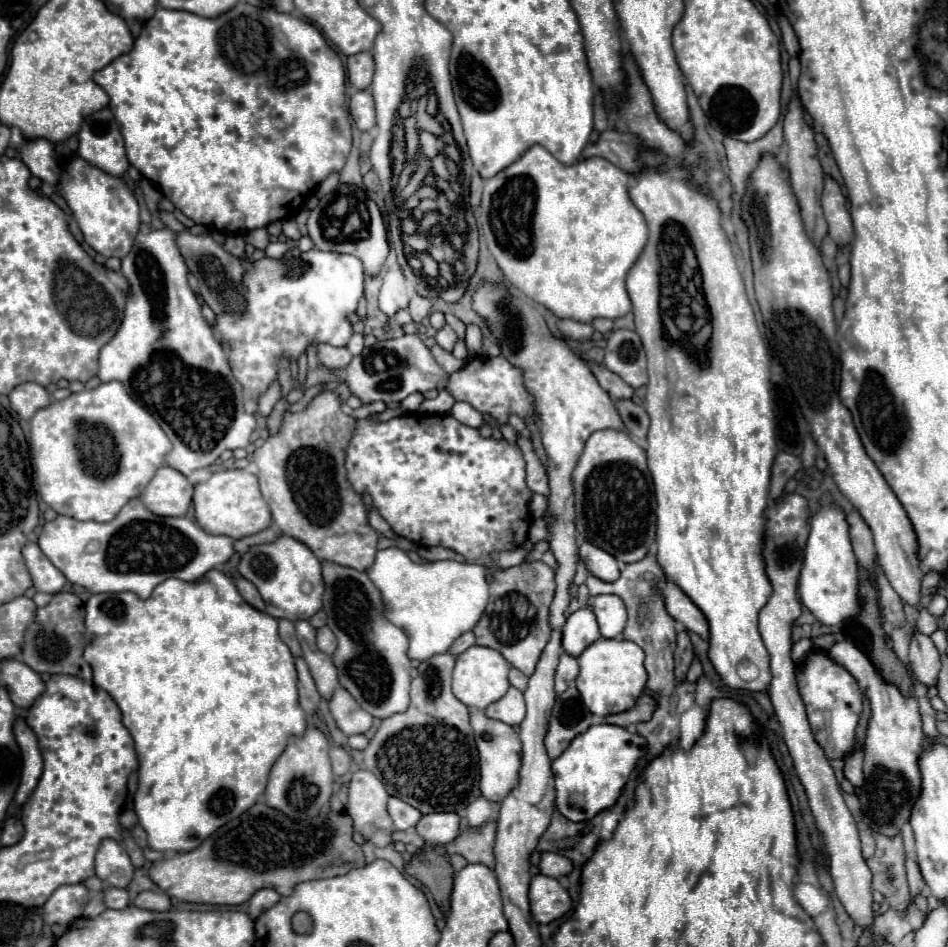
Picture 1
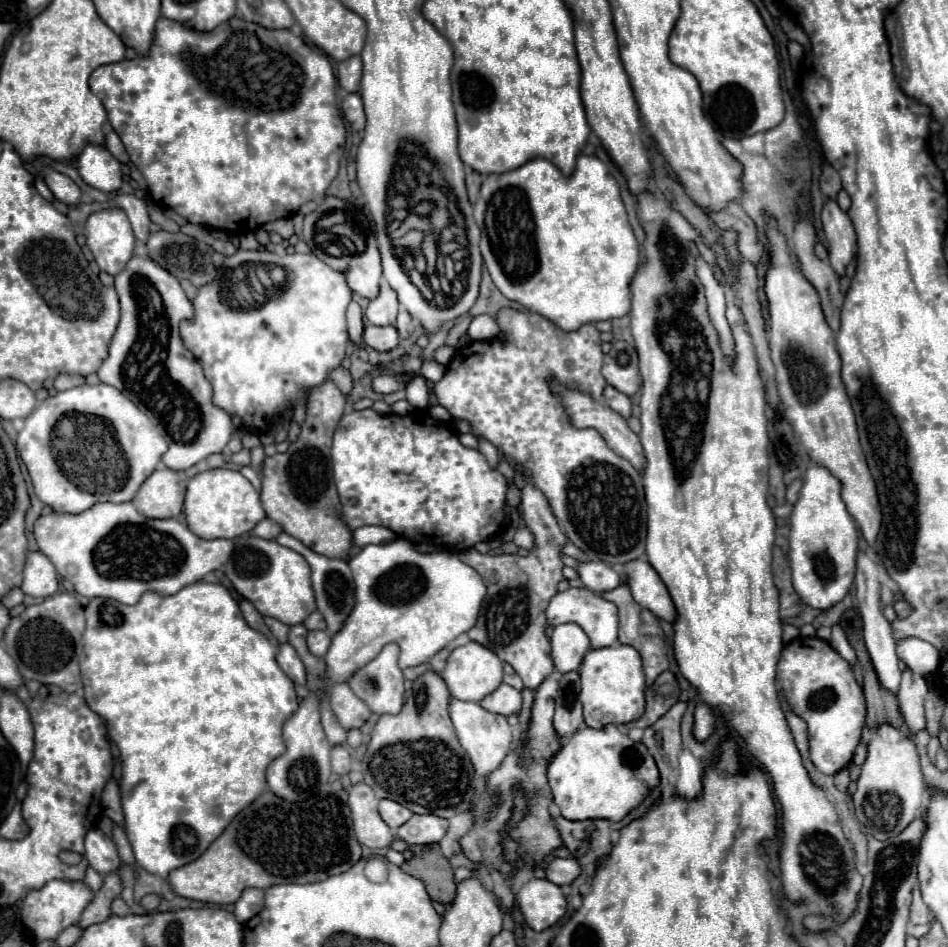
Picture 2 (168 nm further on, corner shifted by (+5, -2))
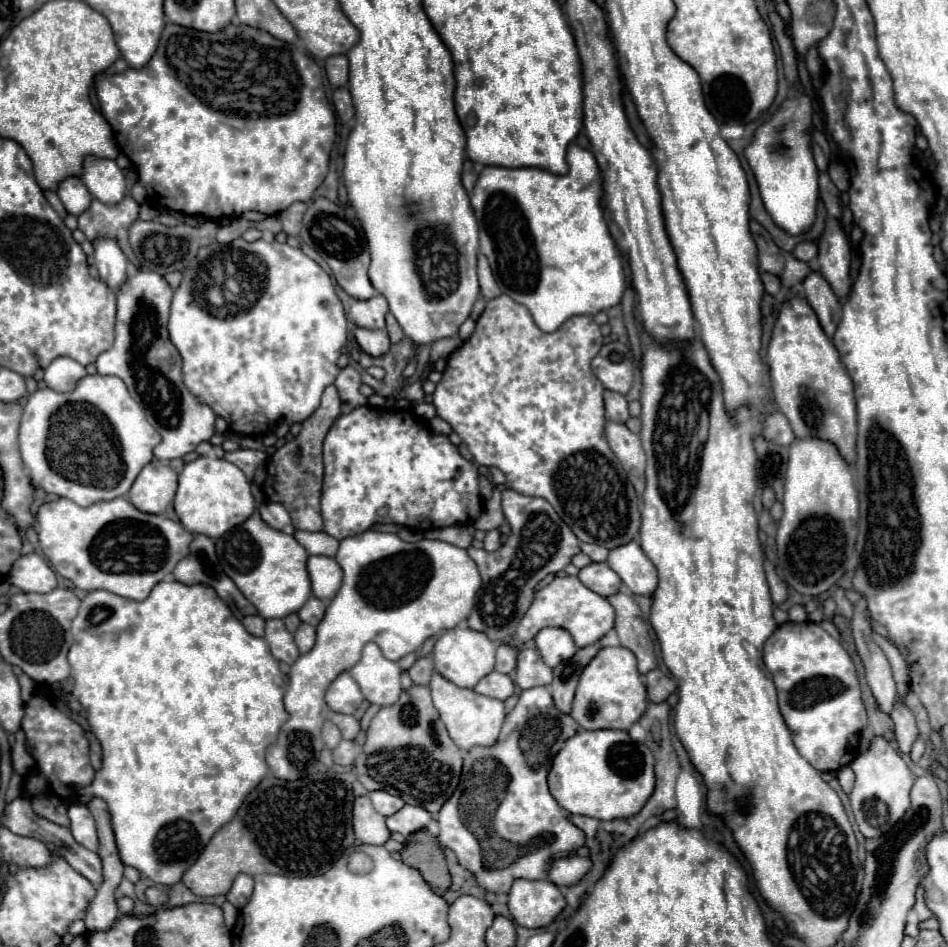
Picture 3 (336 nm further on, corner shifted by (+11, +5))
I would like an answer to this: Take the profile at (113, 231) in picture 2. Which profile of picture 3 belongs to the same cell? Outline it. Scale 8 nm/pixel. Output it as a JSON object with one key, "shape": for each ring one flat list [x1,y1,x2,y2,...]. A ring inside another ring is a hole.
{"shape":[[95,238,93,240,93,258,95,258,95,266,99,270,99,276,103,282,107,282,107,286,111,290,117,290,117,286,121,286,121,282,125,282,127,278,127,258,123,254,123,250,119,248,115,238]]}

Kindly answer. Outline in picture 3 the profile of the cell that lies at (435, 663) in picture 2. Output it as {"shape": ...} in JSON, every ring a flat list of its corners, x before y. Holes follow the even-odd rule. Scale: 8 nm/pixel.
{"shape":[[427,654,427,656,421,656,409,670,409,676,413,680,413,684,427,684,431,680,431,674,433,674,435,666,433,666,433,658]]}

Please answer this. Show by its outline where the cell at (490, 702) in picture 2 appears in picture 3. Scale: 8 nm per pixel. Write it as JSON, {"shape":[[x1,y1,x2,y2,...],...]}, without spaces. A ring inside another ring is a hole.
{"shape":[[491,672,473,690,477,694,483,694,483,696,489,696,495,700,507,700,509,696,515,694,515,684,509,676,505,676,501,672]]}

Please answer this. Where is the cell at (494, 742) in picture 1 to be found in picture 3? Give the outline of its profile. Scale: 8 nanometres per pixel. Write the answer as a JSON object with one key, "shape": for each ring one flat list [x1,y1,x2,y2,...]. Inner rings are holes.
{"shape":[[433,674,429,688,431,688,433,704,439,710,439,716,443,720,451,740,461,750,471,750,475,746,493,746,497,742,497,736,499,736,503,720,505,720,503,702,497,702,495,698,485,698,469,688,453,686,453,682,441,678,441,674]]}

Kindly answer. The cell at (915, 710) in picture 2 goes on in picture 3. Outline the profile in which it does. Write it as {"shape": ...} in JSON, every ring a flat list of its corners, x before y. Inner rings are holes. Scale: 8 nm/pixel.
{"shape":[[895,700,895,706,891,710,891,720,895,724,895,738,899,742,899,752,909,754,915,738,917,738,917,724,913,712,907,708,903,700]]}

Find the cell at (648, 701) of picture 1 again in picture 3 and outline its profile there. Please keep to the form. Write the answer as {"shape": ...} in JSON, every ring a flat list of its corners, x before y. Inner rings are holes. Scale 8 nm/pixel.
{"shape":[[651,670,645,674,647,678,647,696,649,696,649,702,665,702,669,698,669,694,677,688,675,682,665,676,661,670]]}

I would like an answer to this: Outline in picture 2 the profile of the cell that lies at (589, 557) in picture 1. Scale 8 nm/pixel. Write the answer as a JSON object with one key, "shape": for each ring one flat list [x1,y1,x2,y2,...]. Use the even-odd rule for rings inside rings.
{"shape":[[583,561,577,571,581,583,595,593,605,593,621,585,621,577,603,561]]}

